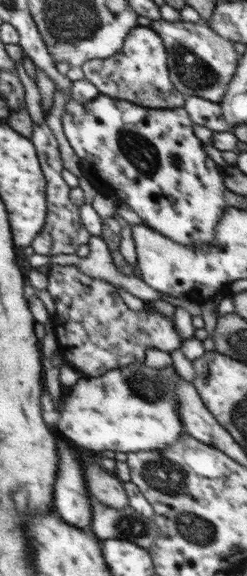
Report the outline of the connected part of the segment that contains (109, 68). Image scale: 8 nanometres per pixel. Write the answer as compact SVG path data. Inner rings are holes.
M138 25L128 33L122 48L115 55L86 61L81 68L85 73L85 79L93 83L100 94L108 97L151 109L183 108L186 101L185 97L173 88L164 43L151 27Z

